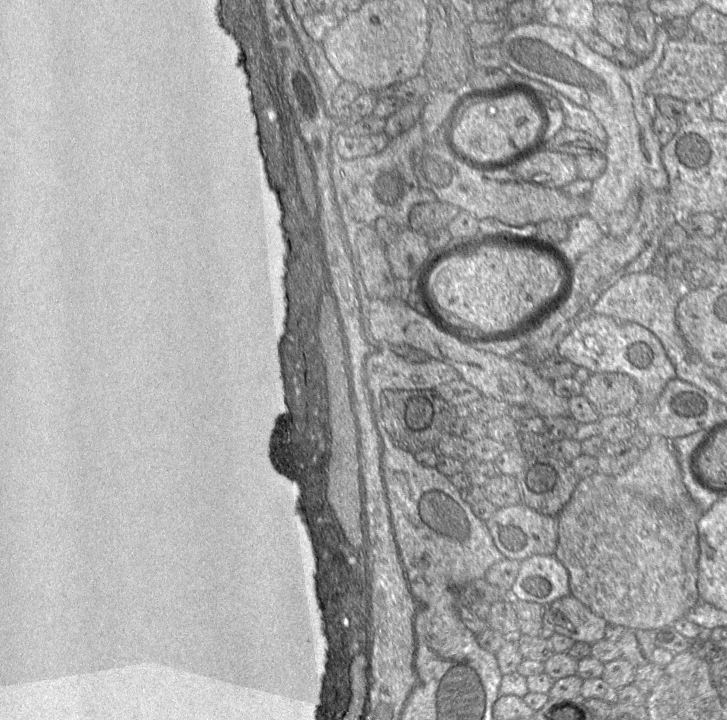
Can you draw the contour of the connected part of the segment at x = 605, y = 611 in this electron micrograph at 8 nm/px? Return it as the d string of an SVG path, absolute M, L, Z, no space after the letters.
M595 472L590 476L582 478L578 481L576 488L574 489L569 501L557 515L557 529L558 529L558 541L557 547L555 551L556 558L565 566L569 573L569 586L570 586L570 594L577 598L580 602L582 602L586 607L588 607L593 613L597 616L602 617L607 623L622 625L626 629L642 629L642 630L653 630L657 628L661 628L668 625L673 625L678 619L684 618L687 613L699 603L699 593L697 589L697 579L698 579L698 559L699 559L699 544L698 544L698 530L697 523L701 518L703 512L696 504L694 500L688 497L686 500L682 500L681 502L675 502L674 504L662 504L661 502L656 501L656 505L648 504L647 502L641 499L641 496L634 493L631 490L625 489L623 487L618 486L615 483L615 476L605 475L600 472Z

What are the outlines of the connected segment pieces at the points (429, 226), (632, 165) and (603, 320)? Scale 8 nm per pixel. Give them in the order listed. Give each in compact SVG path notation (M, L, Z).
M436 201L415 205L409 215L409 228L418 233L430 233L446 228L461 210L450 203Z
M532 20L529 23L512 27L499 44L510 69L547 84L575 104L590 110L605 129L608 136L604 153L607 166L605 171L593 180L587 206L587 215L598 224L602 224L604 229L607 216L624 210L633 195L640 197L643 186L652 186L660 191L668 189L669 178L661 159L663 145L653 130L654 106L652 99L646 93L646 83L661 63L669 39L665 28L659 24L653 52L634 68L617 66L612 59L593 51L578 33L550 25L543 20Z
M591 313L581 320L559 343L556 354L594 373L623 373L631 377L637 387L638 404L653 405L662 394L667 383L676 378L675 368L668 358L660 340L645 327L634 322L622 322L613 317Z

